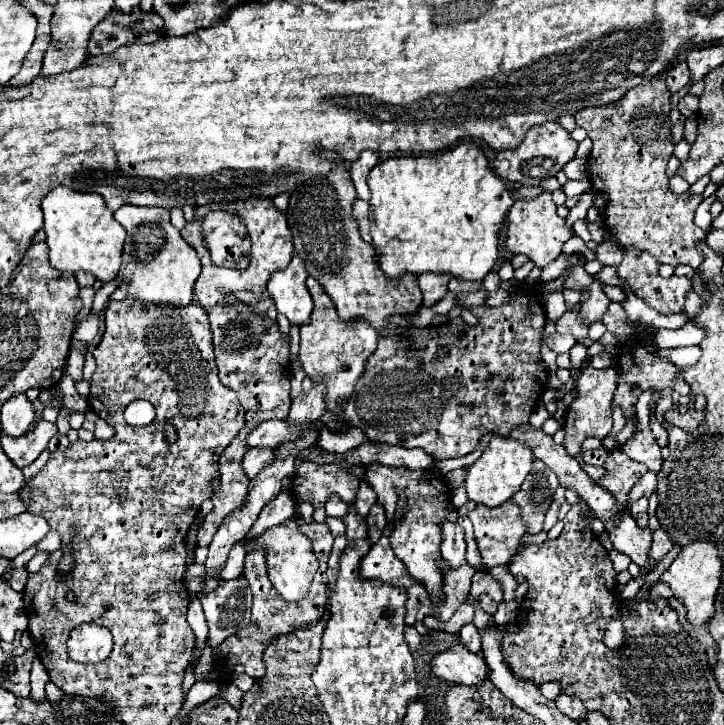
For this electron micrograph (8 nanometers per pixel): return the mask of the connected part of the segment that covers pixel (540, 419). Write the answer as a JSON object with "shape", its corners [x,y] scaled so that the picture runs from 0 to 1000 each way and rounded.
{"shape":[[[744,559],[736,570],[733,570],[733,578],[731,578],[731,583],[733,583],[733,589],[747,589],[756,578],[758,578],[761,572],[756,570],[756,564],[753,564],[753,559]]]}

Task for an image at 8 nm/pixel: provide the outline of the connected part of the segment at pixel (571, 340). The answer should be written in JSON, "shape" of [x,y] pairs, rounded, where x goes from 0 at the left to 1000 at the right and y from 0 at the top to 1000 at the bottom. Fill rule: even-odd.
{"shape":[[[761,462],[761,465],[756,465],[756,479],[761,481],[761,484],[767,484],[767,487],[786,487],[786,481],[797,473],[794,470],[794,465],[791,462]]]}

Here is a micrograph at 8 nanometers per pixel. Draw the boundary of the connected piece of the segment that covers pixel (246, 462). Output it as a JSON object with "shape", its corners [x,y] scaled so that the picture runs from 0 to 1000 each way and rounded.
{"shape":[[[344,619],[333,636],[333,644],[344,658],[352,658],[363,644],[380,636],[380,619]]]}

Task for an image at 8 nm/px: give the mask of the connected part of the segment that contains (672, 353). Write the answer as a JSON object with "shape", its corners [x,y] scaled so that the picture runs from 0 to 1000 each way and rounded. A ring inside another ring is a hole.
{"shape":[[[964,476],[916,481],[909,484],[912,492],[921,494],[935,506],[953,506],[963,501],[968,491],[968,481]]]}

